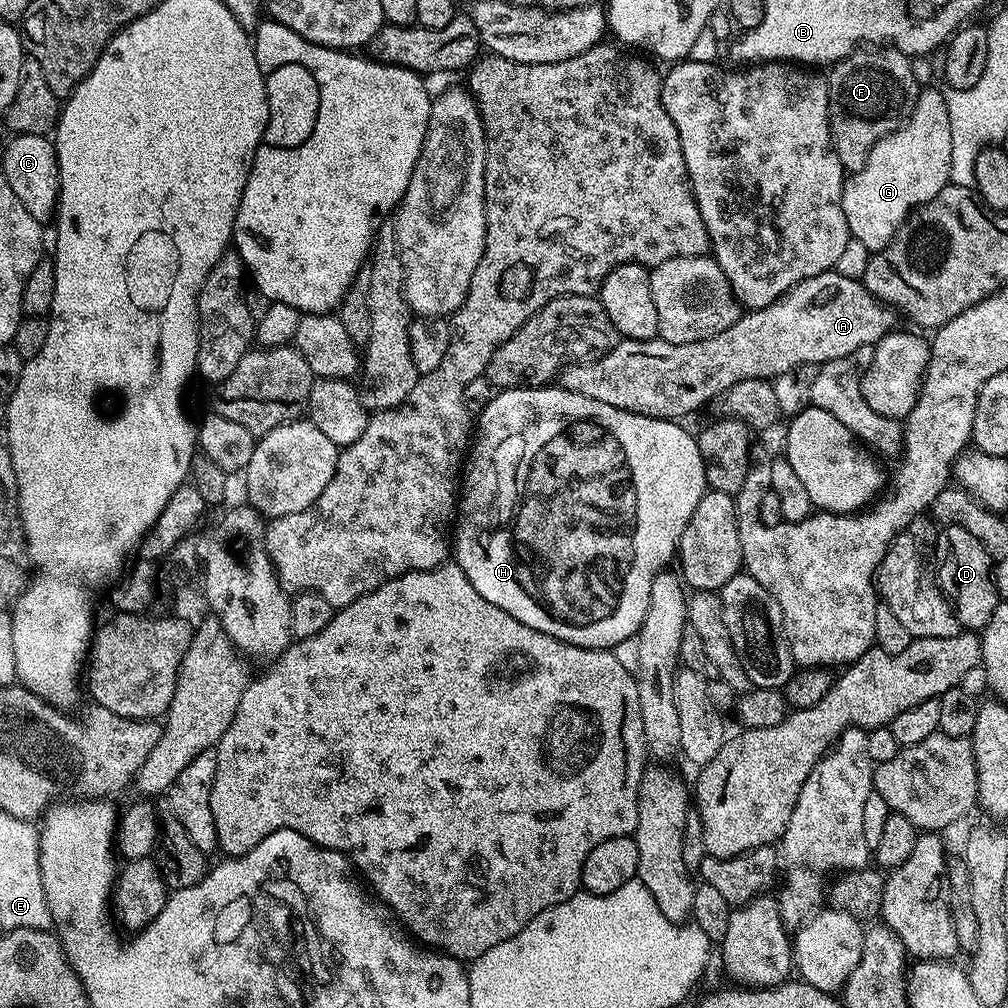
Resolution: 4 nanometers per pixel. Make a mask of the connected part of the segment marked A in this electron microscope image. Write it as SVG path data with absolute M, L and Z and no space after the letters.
M837 270L831 272L823 272L817 276L803 280L800 284L795 284L787 294L775 300L770 306L765 308L757 308L749 311L747 314L741 315L734 326L730 326L726 330L722 330L718 334L714 334L705 340L698 342L686 342L685 344L671 344L662 339L655 340L626 340L621 339L614 346L614 350L610 350L610 354L606 354L597 360L587 360L584 364L569 364L559 373L559 387L566 389L567 392L577 392L586 398L594 398L594 402L606 402L606 406L614 406L618 410L626 410L634 414L642 414L650 418L658 418L659 420L675 420L679 421L680 416L688 416L691 412L696 412L703 406L707 400L715 401L723 396L724 391L730 386L734 386L743 380L767 380L771 381L777 376L781 376L783 372L791 372L793 370L803 369L805 366L821 366L827 363L828 360L842 359L851 357L856 354L859 348L867 349L869 346L875 346L877 342L884 337L887 332L893 331L897 327L897 313L891 307L877 300L864 288L863 283L854 277L844 277Z

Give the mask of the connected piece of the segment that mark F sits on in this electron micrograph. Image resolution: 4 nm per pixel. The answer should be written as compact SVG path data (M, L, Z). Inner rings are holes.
M891 46L857 50L831 65L829 72L826 79L832 147L849 173L858 172L868 161L872 147L908 121L922 88L911 73L909 57Z

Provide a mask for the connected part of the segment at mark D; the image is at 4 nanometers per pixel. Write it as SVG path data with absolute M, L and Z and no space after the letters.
M949 524L939 529L936 536L935 574L940 589L952 605L952 613L958 618L961 629L983 630L990 622L998 603L994 561L984 548L984 541L962 526Z

